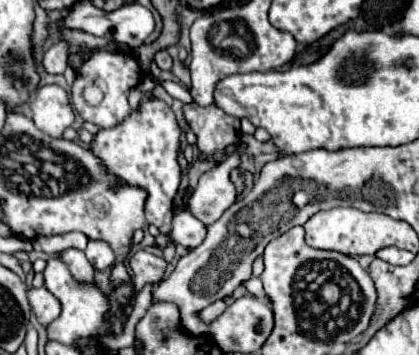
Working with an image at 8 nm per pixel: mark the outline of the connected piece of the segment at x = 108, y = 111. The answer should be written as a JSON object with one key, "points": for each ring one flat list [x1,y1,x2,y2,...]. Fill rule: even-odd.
{"points":[[99,50,79,68,77,78,73,82,73,98,71,98,71,102,73,102,75,110,79,112,79,116,85,122,93,122,99,128,111,128,111,126,119,124,123,118,129,116,131,108,129,108,129,102,127,102,127,92,133,86,137,86,139,80,141,80,141,70,139,70,137,60,131,54,115,54,115,52],[91,82,97,82,105,90,105,98,103,98,103,102,99,106,89,106,83,100,83,88,87,84,91,84]]}

